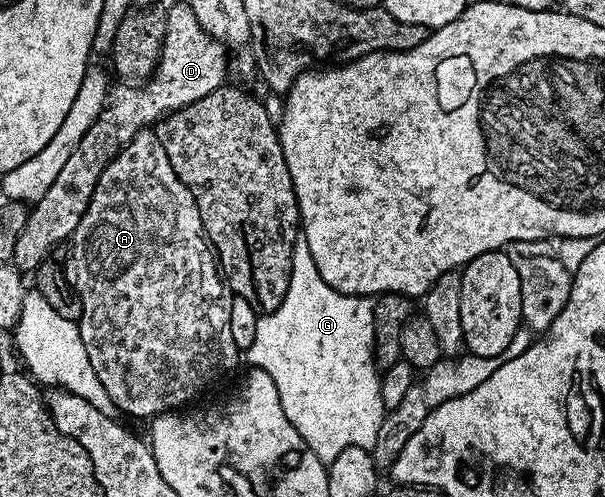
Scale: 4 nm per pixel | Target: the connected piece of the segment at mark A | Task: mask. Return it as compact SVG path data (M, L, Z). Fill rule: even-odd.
M146 130L135 134L131 142L127 142L121 153L109 163L107 170L99 178L99 186L95 186L95 194L91 194L91 202L87 206L87 214L79 222L71 237L73 244L73 268L71 264L71 280L81 297L81 319L79 321L83 342L87 355L99 381L107 393L114 399L115 406L129 416L146 416L152 418L165 412L184 409L208 384L213 384L224 372L229 372L239 360L239 350L235 346L235 338L231 338L231 302L233 293L225 283L219 261L205 234L203 218L199 218L199 206L195 206L195 198L183 182L171 170L171 162L167 158L167 150L159 142L156 131Z

